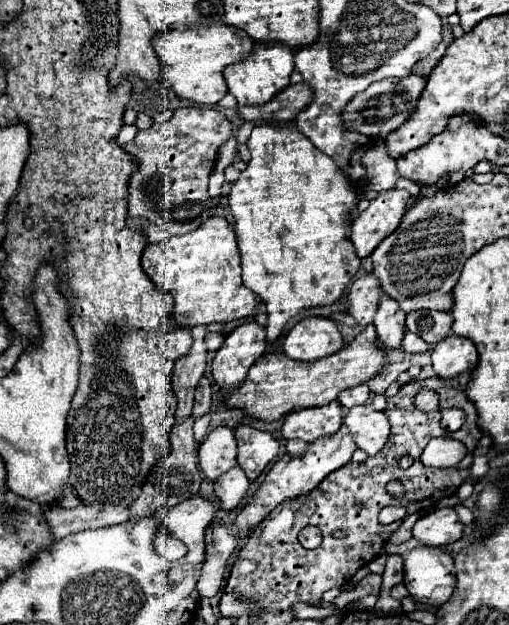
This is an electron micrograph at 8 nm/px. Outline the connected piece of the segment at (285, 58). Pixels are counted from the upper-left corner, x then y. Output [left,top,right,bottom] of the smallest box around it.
[224,42,294,104]

